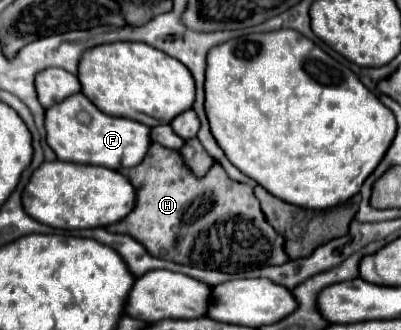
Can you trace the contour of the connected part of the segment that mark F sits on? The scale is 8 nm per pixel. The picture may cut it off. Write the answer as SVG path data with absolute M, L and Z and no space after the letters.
M82 92L64 98L60 104L54 104L46 110L46 142L64 162L80 162L80 164L96 164L108 166L112 170L130 168L142 162L150 146L150 128L128 120L116 118L100 112Z

